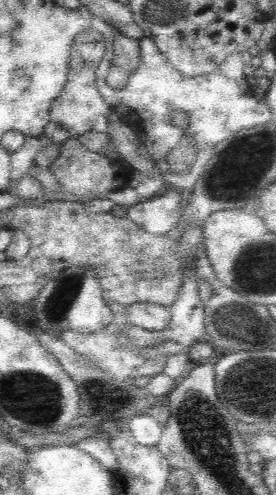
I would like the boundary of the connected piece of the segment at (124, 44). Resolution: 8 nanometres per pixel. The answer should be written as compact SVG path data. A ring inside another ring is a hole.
M116 32L114 36L114 58L106 74L108 86L120 90L128 84L130 76L136 72L142 60L142 46L140 40L126 38L124 34Z

